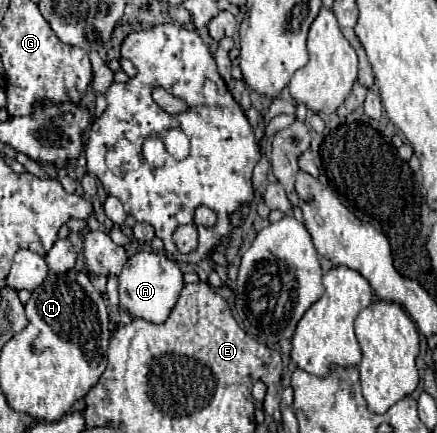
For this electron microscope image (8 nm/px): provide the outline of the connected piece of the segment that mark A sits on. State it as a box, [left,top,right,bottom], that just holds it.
[120,252,184,322]

